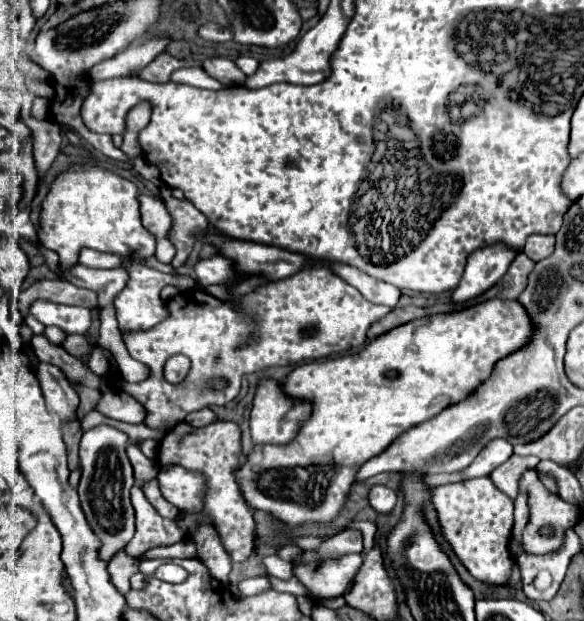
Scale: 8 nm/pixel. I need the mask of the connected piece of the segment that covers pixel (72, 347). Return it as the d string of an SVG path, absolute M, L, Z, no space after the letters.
M65 335L65 341L61 345L67 353L71 355L81 355L81 353L91 353L91 345L85 341L83 335Z

